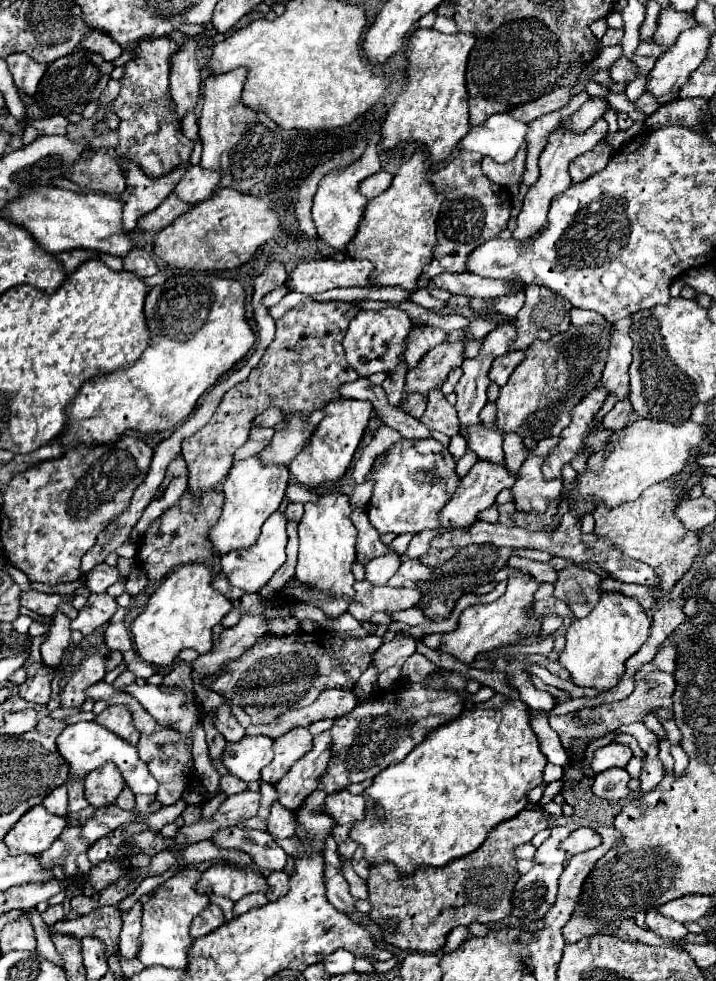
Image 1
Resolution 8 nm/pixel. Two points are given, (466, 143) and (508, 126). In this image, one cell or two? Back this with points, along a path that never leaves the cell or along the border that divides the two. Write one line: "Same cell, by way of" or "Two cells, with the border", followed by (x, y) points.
Same cell, by way of (487, 137)

